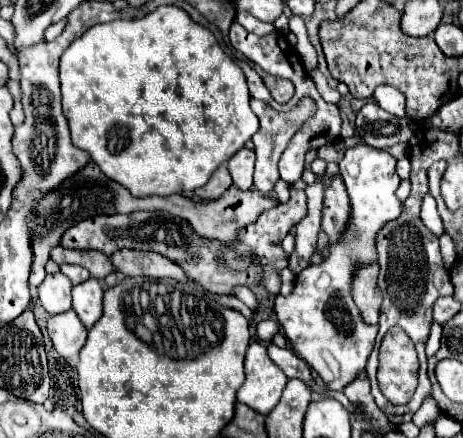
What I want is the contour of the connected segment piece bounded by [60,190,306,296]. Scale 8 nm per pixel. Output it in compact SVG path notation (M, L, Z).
M292 190L292 198L288 204L278 204L270 210L264 210L256 222L244 226L238 230L238 242L232 244L222 242L220 252L220 240L204 238L194 232L194 228L176 216L170 216L166 212L132 212L132 214L112 214L112 216L94 216L86 218L82 222L76 222L70 226L62 238L60 246L74 248L74 250L100 250L106 256L112 256L116 250L132 248L132 250L144 250L144 252L158 252L178 264L184 274L198 286L202 286L206 292L212 294L232 294L236 286L250 286L260 284L272 294L280 292L280 274L264 266L258 270L258 256L286 256L280 242L290 232L294 224L298 224L306 216L306 196L302 190Z

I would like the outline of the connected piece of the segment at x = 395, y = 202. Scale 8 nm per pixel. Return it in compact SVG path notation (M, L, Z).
M368 144L348 148L340 160L340 176L350 198L348 226L330 246L328 256L320 264L302 270L296 276L292 294L280 294L274 308L292 350L318 372L330 390L342 390L366 370L378 326L370 326L362 320L362 314L352 300L352 280L360 266L376 262L378 232L386 222L396 220L402 212L402 202L396 198L400 184L396 158L388 150L370 148Z

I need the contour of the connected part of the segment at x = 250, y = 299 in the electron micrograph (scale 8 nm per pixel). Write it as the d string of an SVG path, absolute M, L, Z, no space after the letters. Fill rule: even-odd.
M236 288L236 298L240 298L248 308L252 308L252 310L256 310L256 296L254 296L254 292L250 290L250 288Z

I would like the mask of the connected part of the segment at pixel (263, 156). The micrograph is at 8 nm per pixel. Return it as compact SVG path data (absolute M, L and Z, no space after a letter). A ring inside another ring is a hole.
M250 100L252 112L258 116L260 120L260 128L258 132L252 136L254 142L254 152L256 152L256 172L254 172L254 188L260 190L262 194L270 194L276 186L276 182L280 180L278 176L278 160L284 152L284 148L288 146L288 140L292 138L292 134L298 130L298 126L308 120L308 116L312 116L314 108L312 104L308 104L308 100L304 100L304 104L298 104L298 108L294 108L292 112L276 112L274 108L270 108L268 104L260 102L260 100Z

